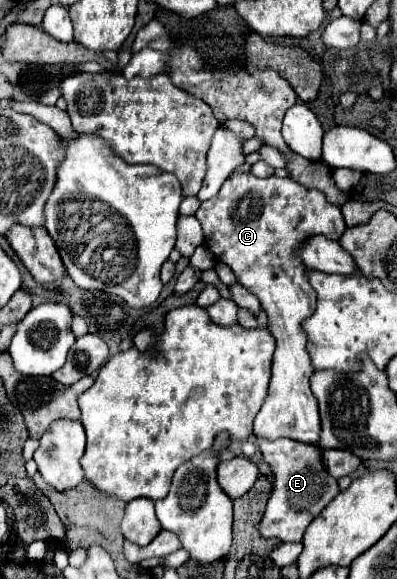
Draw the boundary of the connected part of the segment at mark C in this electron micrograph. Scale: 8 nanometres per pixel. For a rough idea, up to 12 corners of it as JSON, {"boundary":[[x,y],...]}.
{"boundary":[[288,177],[226,179],[196,211],[276,339],[254,437],[318,445],[294,249],[340,207]]}

